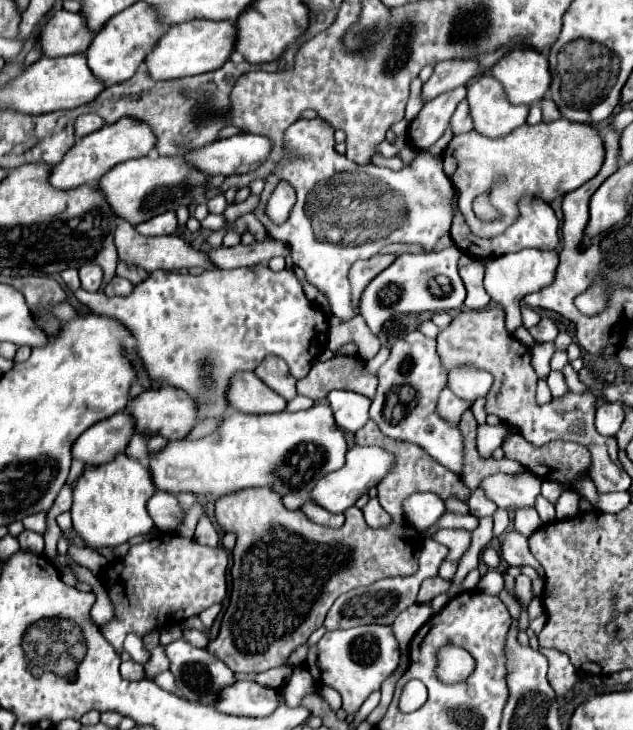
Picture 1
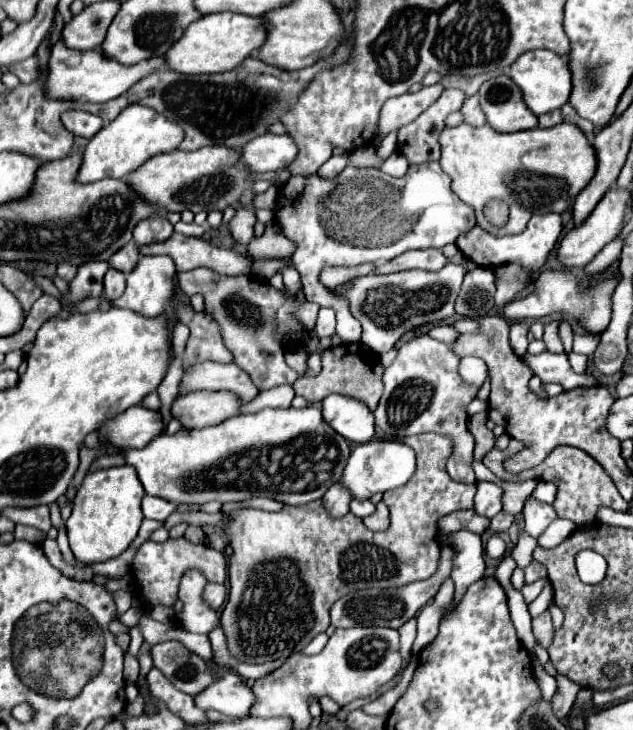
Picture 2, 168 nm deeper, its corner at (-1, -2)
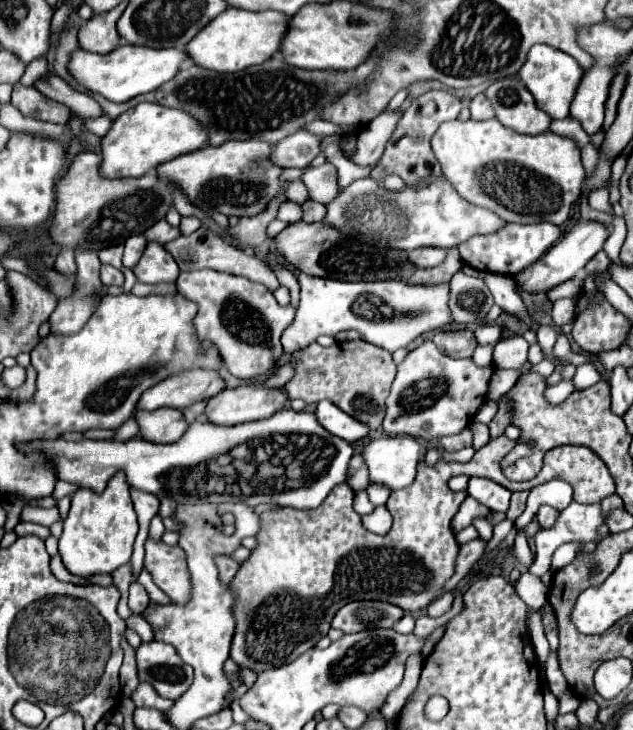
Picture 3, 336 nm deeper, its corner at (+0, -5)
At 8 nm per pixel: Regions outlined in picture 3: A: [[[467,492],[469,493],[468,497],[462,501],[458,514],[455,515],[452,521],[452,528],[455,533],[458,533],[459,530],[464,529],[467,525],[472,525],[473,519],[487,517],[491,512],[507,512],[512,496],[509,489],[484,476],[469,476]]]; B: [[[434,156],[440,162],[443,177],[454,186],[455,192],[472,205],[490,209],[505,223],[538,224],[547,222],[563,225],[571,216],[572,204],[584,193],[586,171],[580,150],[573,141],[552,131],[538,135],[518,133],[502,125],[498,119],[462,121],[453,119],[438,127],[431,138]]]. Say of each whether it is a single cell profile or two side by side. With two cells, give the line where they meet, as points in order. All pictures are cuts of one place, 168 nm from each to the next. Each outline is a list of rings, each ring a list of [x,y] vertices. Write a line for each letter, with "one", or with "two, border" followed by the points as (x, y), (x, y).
A: two, border (468, 494), (476, 498), (491, 511)
B: one

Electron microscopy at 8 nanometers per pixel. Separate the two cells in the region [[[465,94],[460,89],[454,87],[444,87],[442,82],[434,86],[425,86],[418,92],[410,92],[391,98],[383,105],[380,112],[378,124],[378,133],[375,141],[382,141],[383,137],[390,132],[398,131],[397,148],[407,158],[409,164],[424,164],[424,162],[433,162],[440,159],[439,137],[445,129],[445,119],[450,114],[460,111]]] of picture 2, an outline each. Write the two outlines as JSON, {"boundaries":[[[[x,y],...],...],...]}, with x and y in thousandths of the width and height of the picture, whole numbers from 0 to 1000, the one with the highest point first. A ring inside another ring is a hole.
{"boundaries":[[[[695,112],[687,114],[686,118],[671,118],[660,126],[648,126],[611,137],[600,153],[592,193],[603,193],[610,184],[630,179],[633,174],[652,167],[656,162],[694,136],[701,123],[705,123],[705,119]]],[[[705,118],[694,136],[652,167],[629,179],[627,203],[646,225],[670,225],[695,218],[694,188],[703,177],[703,163],[727,152],[735,129],[727,122]]]]}

